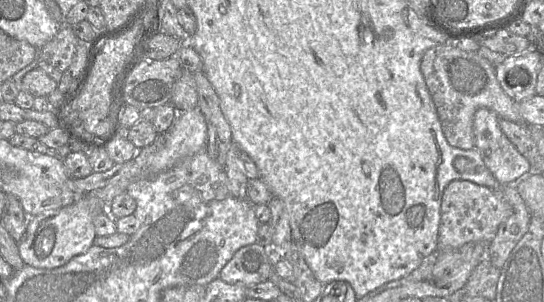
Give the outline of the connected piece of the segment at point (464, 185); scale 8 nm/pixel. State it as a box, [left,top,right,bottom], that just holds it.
[437,180,512,250]

